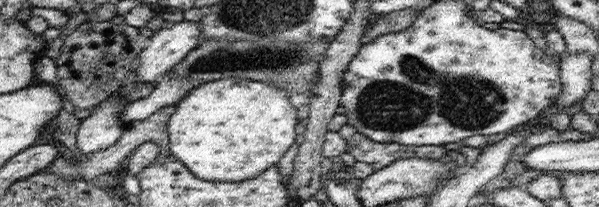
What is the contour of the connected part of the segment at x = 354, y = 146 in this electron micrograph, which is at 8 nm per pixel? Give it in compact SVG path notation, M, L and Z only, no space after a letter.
M345 123L341 127L339 134L347 144L346 152L358 162L369 164L374 171L382 170L394 161L409 157L439 160L439 162L452 161L447 156L450 147L445 145L403 146L397 142L374 142L357 132L349 123Z

